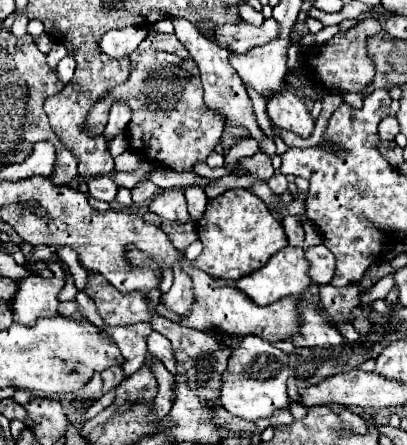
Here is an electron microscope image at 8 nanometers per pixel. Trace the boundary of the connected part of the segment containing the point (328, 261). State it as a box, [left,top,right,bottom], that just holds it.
[304,244,336,286]

